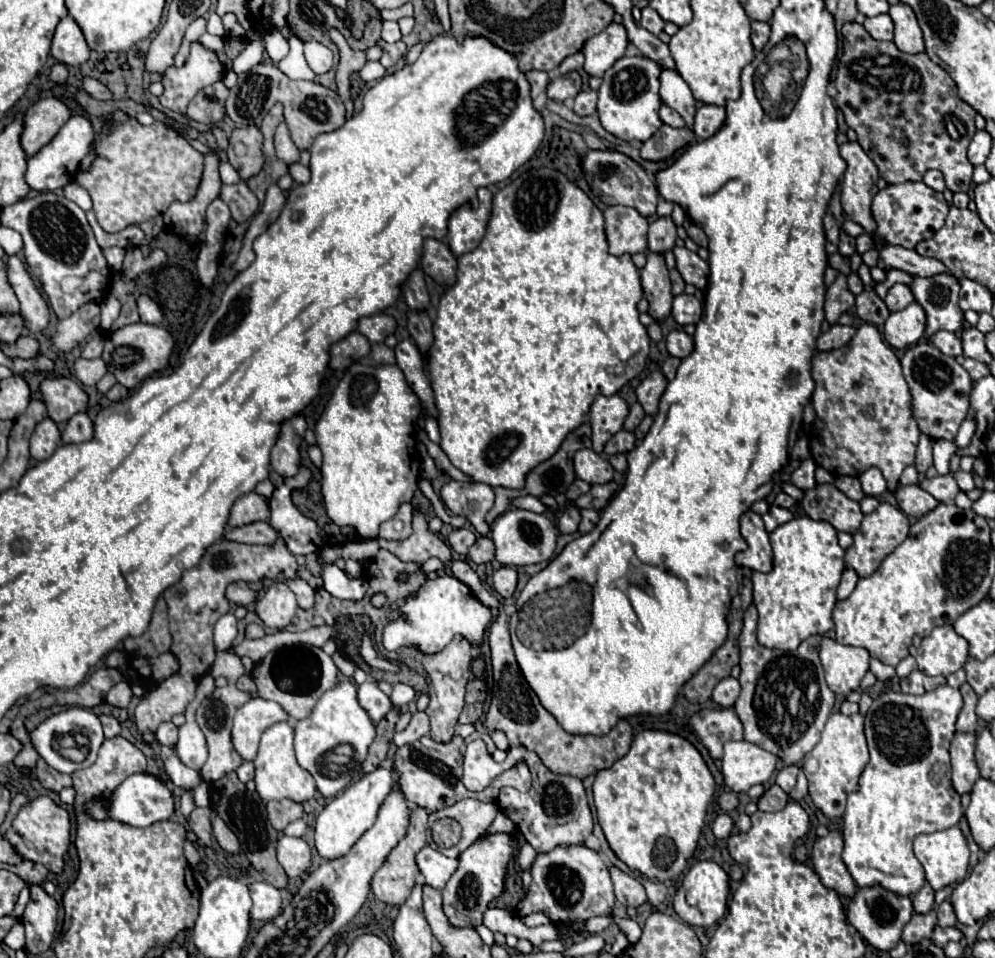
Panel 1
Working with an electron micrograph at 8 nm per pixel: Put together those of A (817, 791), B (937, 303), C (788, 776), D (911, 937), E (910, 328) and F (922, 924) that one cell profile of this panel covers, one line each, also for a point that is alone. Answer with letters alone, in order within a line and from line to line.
A
B
C
D F
E

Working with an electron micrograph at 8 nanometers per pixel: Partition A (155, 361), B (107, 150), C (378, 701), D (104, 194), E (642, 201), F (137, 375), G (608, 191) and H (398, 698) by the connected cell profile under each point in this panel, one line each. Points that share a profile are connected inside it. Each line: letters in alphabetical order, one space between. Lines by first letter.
A F
B D
C
E G
H

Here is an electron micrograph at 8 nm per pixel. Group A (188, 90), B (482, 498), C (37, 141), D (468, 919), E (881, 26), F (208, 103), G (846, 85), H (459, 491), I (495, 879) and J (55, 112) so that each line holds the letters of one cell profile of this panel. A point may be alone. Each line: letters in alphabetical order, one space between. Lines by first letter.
A
B H
C J
D I
E
F
G

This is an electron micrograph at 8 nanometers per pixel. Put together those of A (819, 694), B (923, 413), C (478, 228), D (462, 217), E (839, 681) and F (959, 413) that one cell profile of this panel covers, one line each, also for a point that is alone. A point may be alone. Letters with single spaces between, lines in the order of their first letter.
A
B F
C D
E

